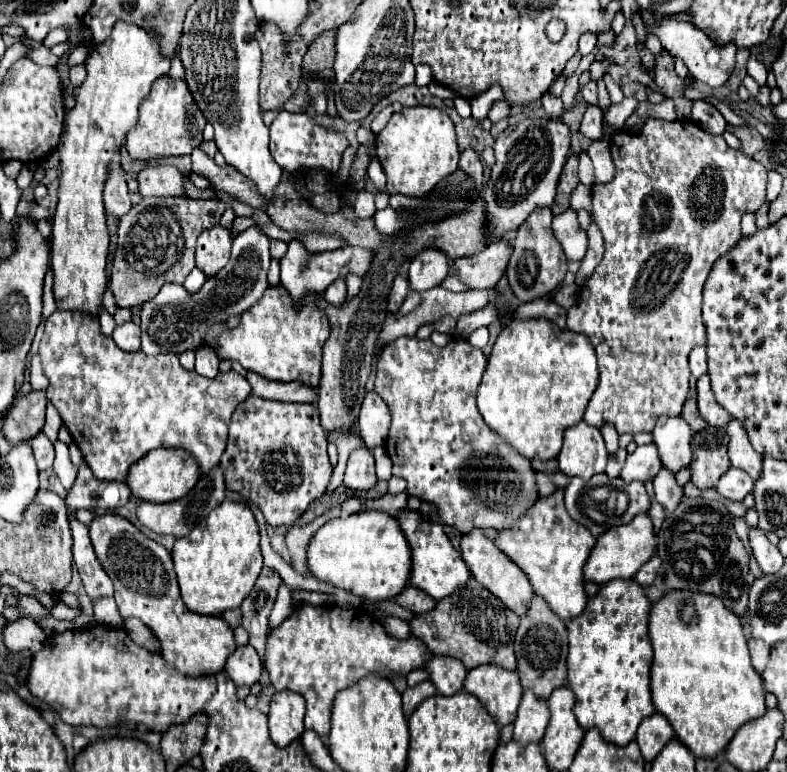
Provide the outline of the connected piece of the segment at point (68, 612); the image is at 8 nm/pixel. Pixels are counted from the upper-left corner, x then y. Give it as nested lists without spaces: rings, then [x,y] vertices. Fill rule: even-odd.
[[[56,600],[56,606],[54,606],[54,610],[52,610],[52,616],[56,616],[58,620],[74,620],[78,614],[80,614],[78,610],[68,608],[66,604],[62,604],[62,602],[58,602],[58,600]]]

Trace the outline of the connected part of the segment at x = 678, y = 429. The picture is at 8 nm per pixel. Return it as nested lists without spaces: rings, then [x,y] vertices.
[[[662,416],[652,432],[662,466],[672,474],[692,464],[692,430],[682,416]]]

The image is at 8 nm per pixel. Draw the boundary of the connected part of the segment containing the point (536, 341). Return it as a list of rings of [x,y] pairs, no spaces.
[[[546,318],[512,320],[494,342],[492,354],[488,356],[486,372],[478,388],[478,410],[484,422],[502,436],[518,454],[526,458],[550,460],[556,458],[562,448],[564,430],[582,420],[590,396],[598,384],[596,352],[590,340],[582,334],[558,328]]]

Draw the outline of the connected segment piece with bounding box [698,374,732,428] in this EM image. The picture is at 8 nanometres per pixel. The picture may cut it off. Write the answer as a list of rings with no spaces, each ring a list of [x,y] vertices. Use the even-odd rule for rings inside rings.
[[[704,374],[704,376],[698,378],[698,410],[700,410],[700,416],[702,416],[710,426],[716,426],[716,428],[724,428],[724,426],[730,422],[730,418],[732,418],[732,416],[714,400],[708,374]]]

